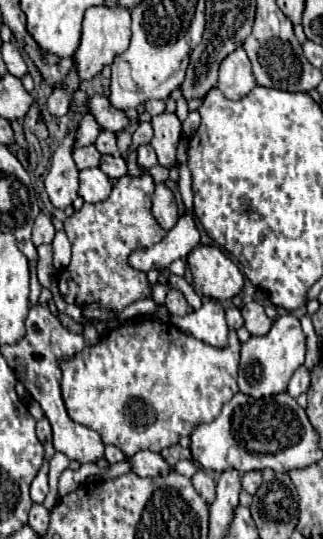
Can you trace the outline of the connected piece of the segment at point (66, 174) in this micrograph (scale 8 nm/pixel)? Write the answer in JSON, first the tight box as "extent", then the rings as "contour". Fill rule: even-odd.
{"extent":[44,124,78,210],"contour":[[[78,124],[70,128],[66,138],[58,144],[52,156],[52,168],[44,180],[50,202],[58,210],[66,210],[72,204],[72,192],[78,192],[78,168],[72,160],[72,146],[78,136]]]}

